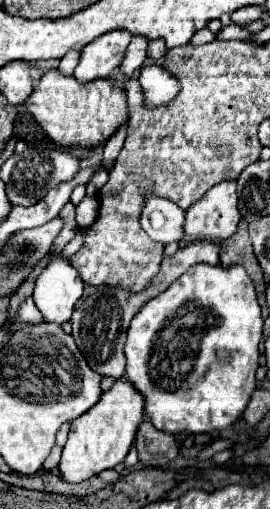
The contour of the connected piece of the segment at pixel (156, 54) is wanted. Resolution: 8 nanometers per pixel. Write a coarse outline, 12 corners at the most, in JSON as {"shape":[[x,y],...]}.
{"shape":[[163,38],[149,42],[147,56],[159,60],[167,54]]}

